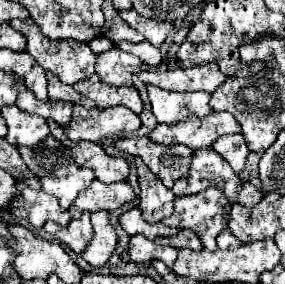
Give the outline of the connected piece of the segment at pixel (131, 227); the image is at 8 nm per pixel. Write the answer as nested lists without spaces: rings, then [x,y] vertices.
[[[134,207],[134,209],[130,209],[130,211],[124,211],[122,215],[120,215],[120,225],[122,225],[122,229],[128,233],[128,235],[136,235],[136,233],[140,233],[140,235],[144,235],[144,237],[148,237],[148,239],[154,239],[154,237],[158,237],[158,235],[176,235],[178,233],[178,229],[172,229],[172,227],[166,227],[164,223],[148,223],[148,221],[144,221],[144,217],[142,217],[142,213],[140,213],[140,209],[138,207]]]

